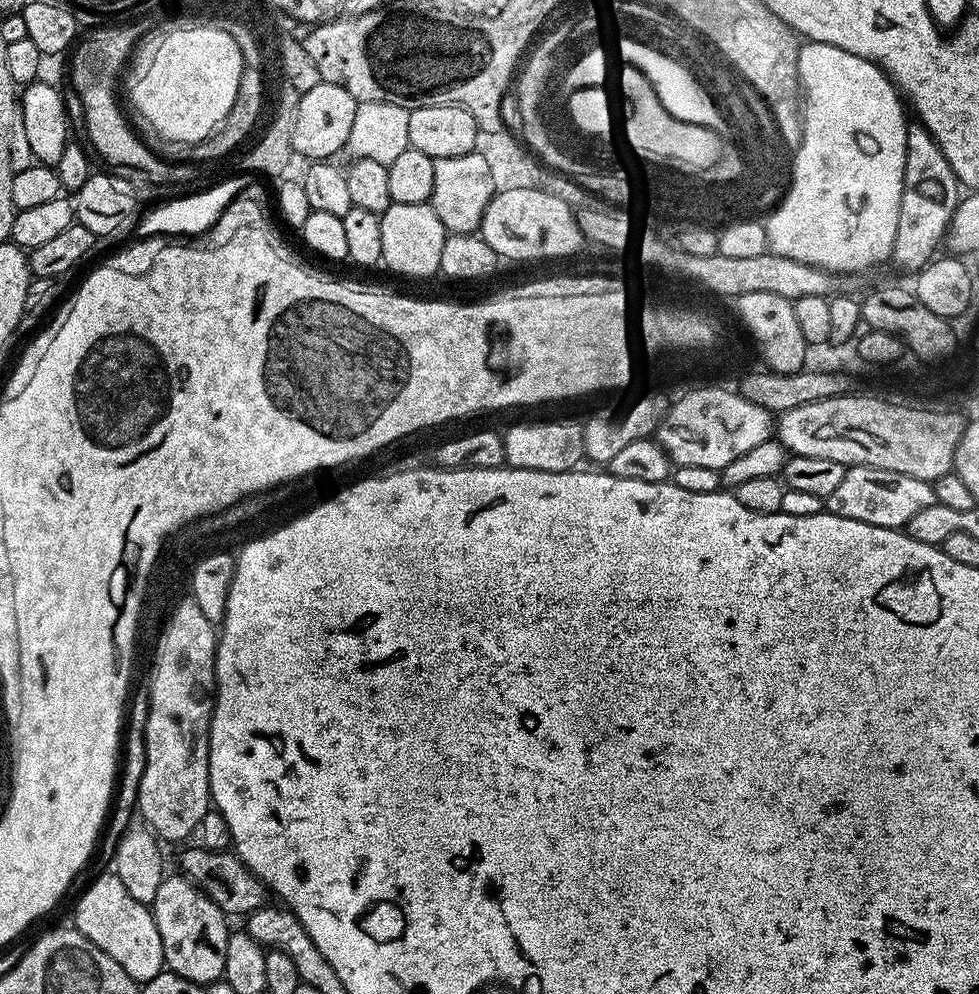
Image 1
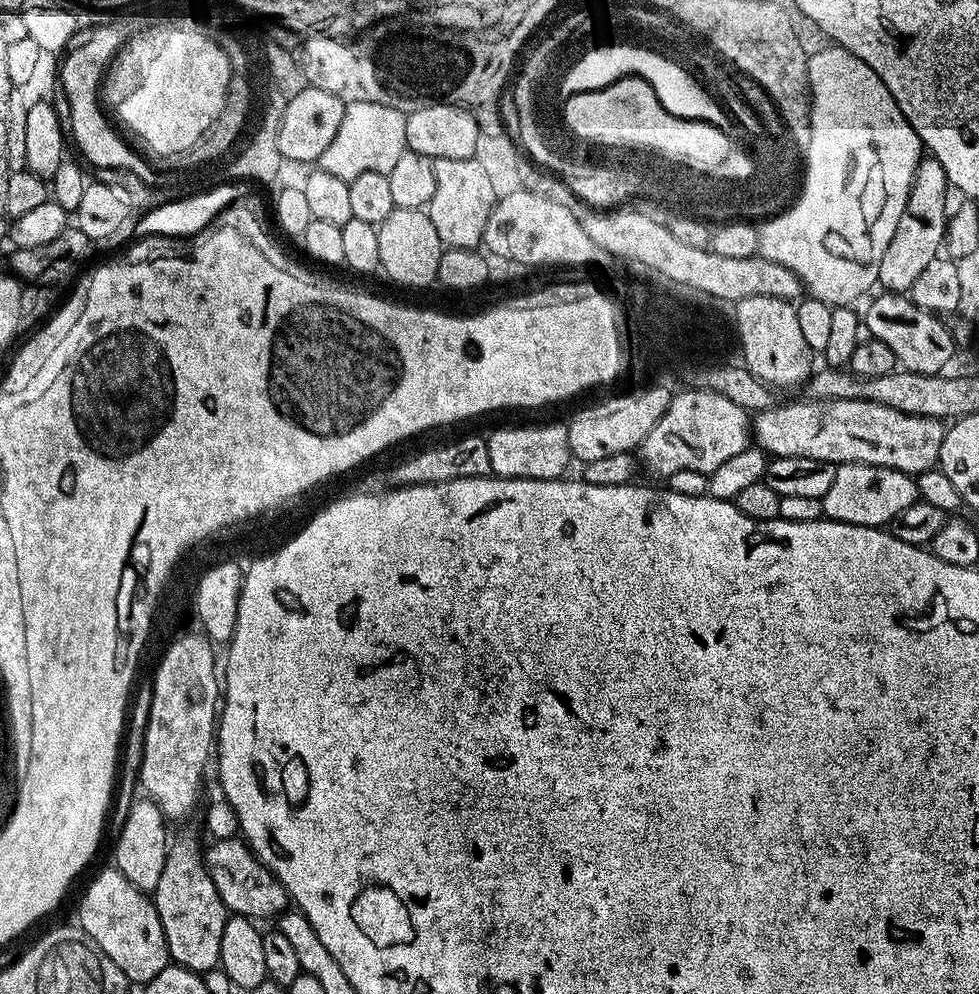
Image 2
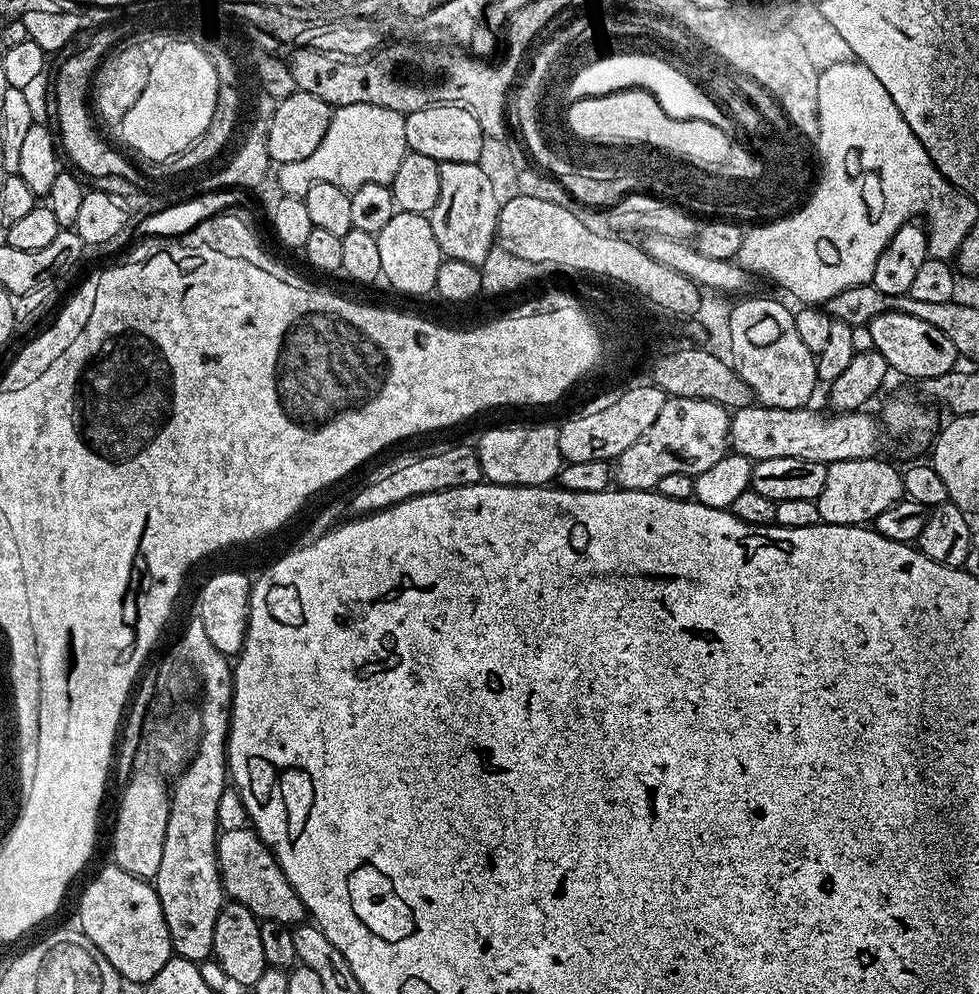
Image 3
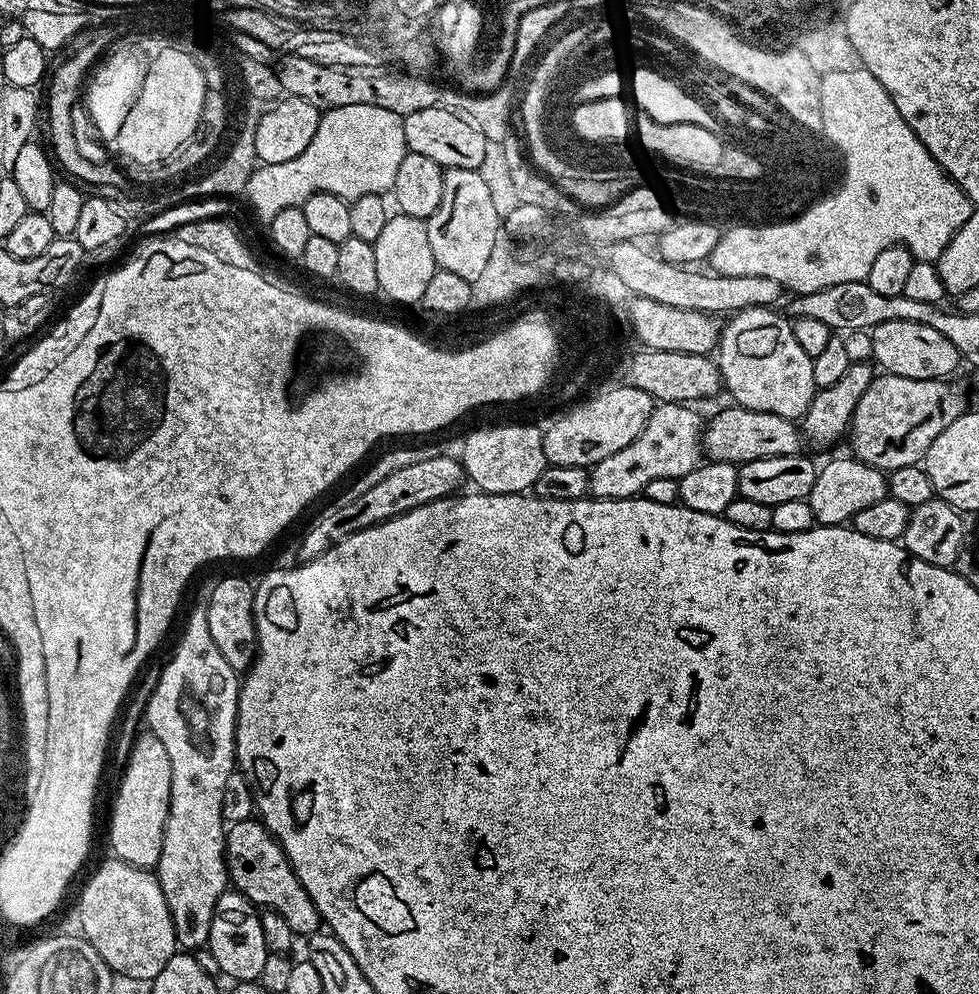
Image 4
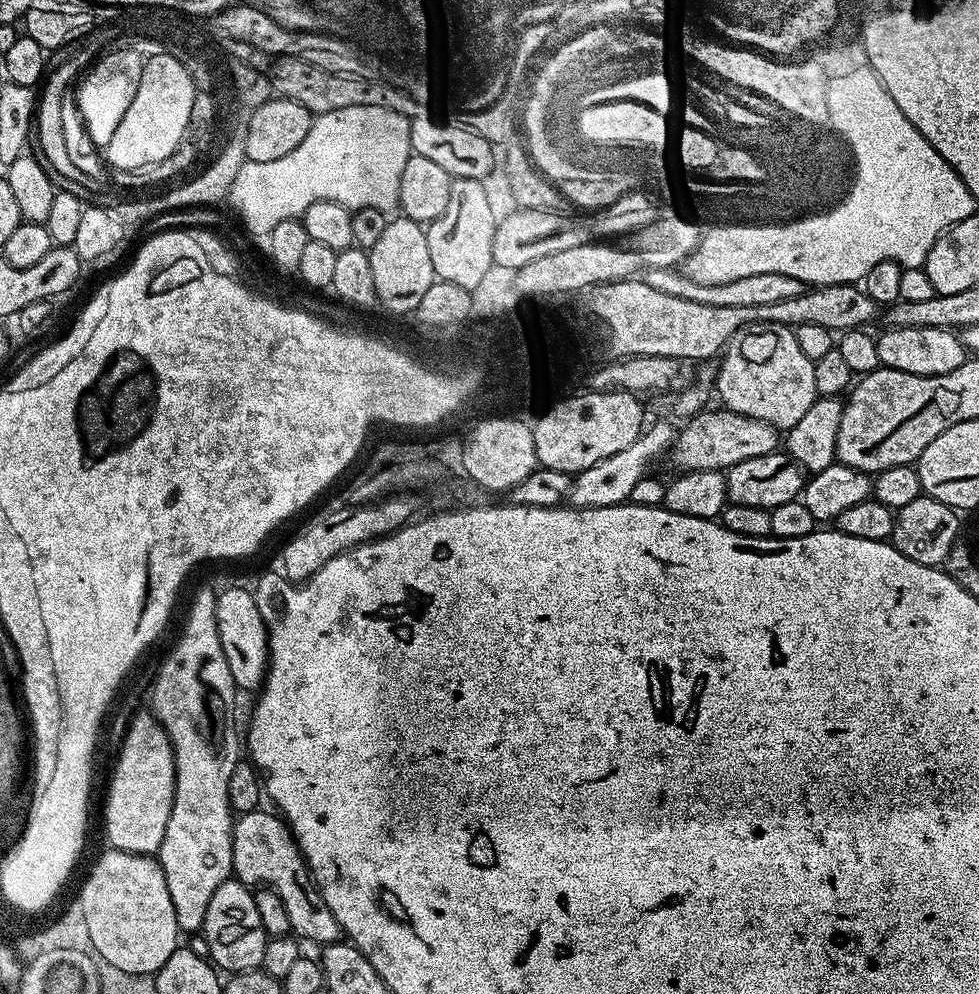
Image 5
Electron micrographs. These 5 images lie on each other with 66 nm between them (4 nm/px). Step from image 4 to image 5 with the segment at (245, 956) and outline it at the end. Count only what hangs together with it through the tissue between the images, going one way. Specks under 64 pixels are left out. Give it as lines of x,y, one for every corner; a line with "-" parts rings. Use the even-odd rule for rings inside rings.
229,878
222,882
222,886
218,886
218,890
214,890
214,898
210,898
210,906
206,910
202,933
209,943
208,960
224,974
259,969
262,954
266,954
266,942
270,938
262,926
253,889
235,878

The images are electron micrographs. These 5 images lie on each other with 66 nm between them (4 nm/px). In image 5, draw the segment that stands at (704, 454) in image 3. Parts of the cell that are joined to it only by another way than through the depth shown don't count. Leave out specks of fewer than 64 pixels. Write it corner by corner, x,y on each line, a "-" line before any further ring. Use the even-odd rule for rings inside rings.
649,423
645,431
626,450
618,450
618,454
610,454
610,458
602,458
602,462
594,462
586,470
572,476
570,494
567,503
574,508
605,508
615,504
623,504
630,498
630,490
638,486
643,476
649,475
652,463
659,456
669,455
672,443
676,440
677,429
668,424

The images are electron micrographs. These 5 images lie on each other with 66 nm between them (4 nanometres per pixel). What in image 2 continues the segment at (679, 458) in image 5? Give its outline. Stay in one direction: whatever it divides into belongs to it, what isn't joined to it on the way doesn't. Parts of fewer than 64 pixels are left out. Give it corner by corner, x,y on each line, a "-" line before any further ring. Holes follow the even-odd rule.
800,398
797,404
777,403
775,407
762,409
750,420
750,436
755,447
763,448
769,457
814,458
831,464
873,464
886,466
899,472
919,474
937,467
944,441
946,424
943,419
916,416
899,412
888,405
872,400
812,400

